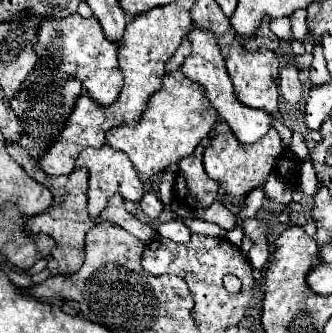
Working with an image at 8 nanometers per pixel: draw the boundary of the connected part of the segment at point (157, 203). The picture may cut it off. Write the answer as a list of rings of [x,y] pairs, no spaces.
[[[147,191],[147,193],[143,195],[143,199],[139,201],[139,207],[141,207],[143,213],[145,213],[147,217],[151,217],[151,219],[155,219],[155,217],[163,211],[163,203],[161,203],[161,199],[159,199],[153,191]]]

